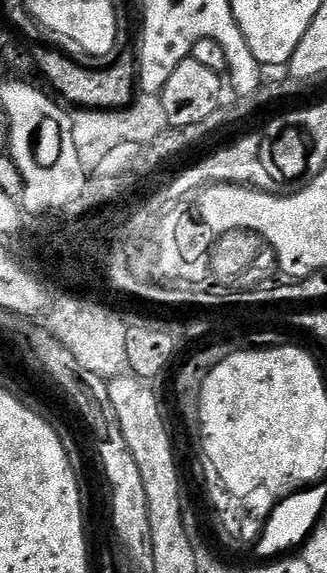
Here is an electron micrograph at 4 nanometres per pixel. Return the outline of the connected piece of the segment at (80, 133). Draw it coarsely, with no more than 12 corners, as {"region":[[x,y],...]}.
{"region":[[155,93],[122,110],[77,110],[78,157],[94,173],[122,143],[169,128]]}

